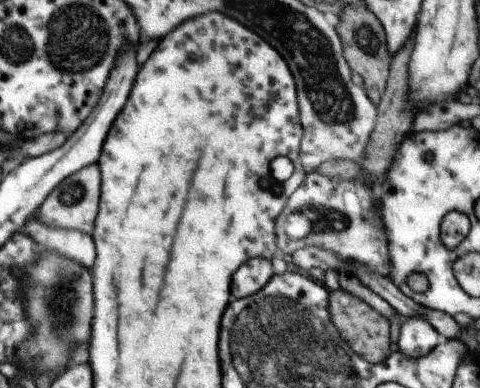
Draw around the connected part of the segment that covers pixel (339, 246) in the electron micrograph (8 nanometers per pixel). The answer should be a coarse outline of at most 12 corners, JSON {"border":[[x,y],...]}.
{"border":[[306,174],[276,221],[305,246],[390,277],[375,188]]}

